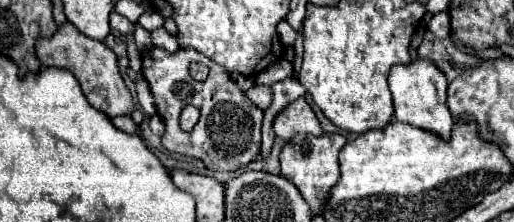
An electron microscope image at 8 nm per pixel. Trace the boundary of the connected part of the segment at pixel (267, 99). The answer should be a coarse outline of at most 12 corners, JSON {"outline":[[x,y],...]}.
{"outline":[[255,85],[247,97],[265,109],[271,103],[271,89]]}

